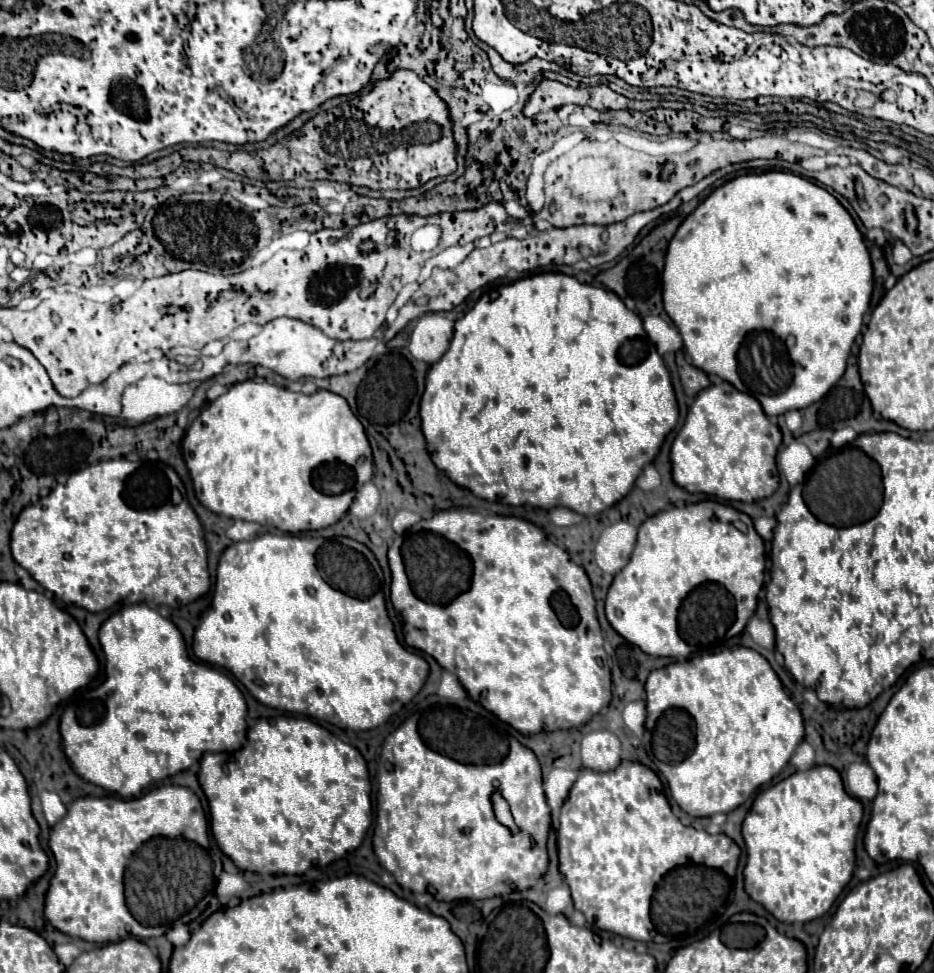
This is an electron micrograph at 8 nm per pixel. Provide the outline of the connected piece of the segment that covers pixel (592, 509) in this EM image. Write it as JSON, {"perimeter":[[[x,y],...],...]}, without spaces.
{"perimeter":[[[539,273],[504,285],[497,299],[483,295],[475,307],[455,323],[455,335],[447,353],[441,357],[441,361],[431,365],[431,371],[427,373],[425,391],[419,403],[419,417],[427,445],[437,451],[433,457],[435,467],[443,471],[455,485],[469,489],[475,497],[509,505],[533,505],[541,509],[563,505],[577,513],[595,515],[615,505],[631,491],[643,465],[655,459],[665,435],[675,427],[679,411],[663,359],[649,341],[641,319],[629,311],[621,299],[613,295],[613,291],[579,283],[575,277],[563,273]]]}

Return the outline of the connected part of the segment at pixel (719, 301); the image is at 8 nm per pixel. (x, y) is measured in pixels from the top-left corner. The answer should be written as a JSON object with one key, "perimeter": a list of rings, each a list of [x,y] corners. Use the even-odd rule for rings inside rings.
{"perimeter":[[[771,170],[767,172],[750,172],[735,177],[725,185],[717,187],[675,231],[667,255],[665,255],[665,269],[663,269],[663,305],[675,327],[679,329],[683,337],[683,345],[687,355],[691,357],[691,363],[711,375],[719,375],[723,381],[731,383],[737,391],[753,395],[767,417],[777,417],[793,409],[805,409],[809,405],[822,399],[832,388],[837,379],[841,379],[847,357],[851,353],[853,341],[855,341],[861,325],[863,325],[863,315],[869,309],[869,299],[873,291],[873,269],[871,269],[871,259],[869,259],[869,249],[867,248],[863,235],[857,229],[853,217],[847,213],[847,209],[823,187],[815,185],[813,181],[807,181],[798,174],[789,171]],[[771,333],[777,335],[781,341],[785,341],[789,335],[793,335],[797,341],[787,353],[777,353],[775,347],[771,345]]]}

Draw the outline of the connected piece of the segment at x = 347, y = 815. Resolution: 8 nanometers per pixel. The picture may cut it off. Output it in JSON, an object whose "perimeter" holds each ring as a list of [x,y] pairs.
{"perimeter":[[[282,715],[279,719],[275,719],[275,723],[270,723],[267,719],[260,719],[253,727],[247,726],[245,745],[239,751],[233,751],[233,753],[227,753],[227,751],[203,753],[201,759],[185,771],[197,775],[201,789],[203,789],[207,801],[209,801],[210,830],[217,847],[243,871],[253,871],[253,873],[259,873],[259,875],[301,875],[311,867],[325,867],[325,865],[345,857],[347,853],[355,851],[361,845],[361,841],[363,841],[363,837],[365,837],[365,833],[371,825],[371,795],[369,795],[371,785],[369,785],[369,773],[367,773],[365,759],[361,757],[361,753],[353,745],[343,743],[341,739],[331,735],[327,729],[323,729],[323,727],[303,719],[303,717]]]}

